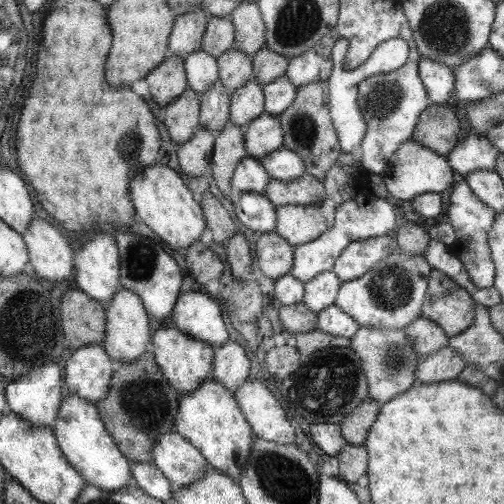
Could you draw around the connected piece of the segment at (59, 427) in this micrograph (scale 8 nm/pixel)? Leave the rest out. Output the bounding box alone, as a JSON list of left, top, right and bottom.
[51,395,129,491]

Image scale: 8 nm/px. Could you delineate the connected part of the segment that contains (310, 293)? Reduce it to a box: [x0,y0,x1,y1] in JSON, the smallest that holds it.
[302,270,342,313]

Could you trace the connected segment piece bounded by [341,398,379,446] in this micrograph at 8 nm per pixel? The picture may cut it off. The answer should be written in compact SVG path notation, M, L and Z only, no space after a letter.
M368 398L356 410L351 411L348 418L343 419L341 433L350 445L359 446L365 443L367 432L379 412L377 404Z

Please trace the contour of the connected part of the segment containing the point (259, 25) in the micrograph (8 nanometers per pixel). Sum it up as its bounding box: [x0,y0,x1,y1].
[229,1,265,55]

